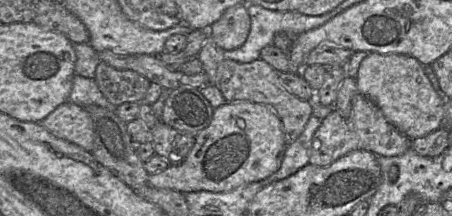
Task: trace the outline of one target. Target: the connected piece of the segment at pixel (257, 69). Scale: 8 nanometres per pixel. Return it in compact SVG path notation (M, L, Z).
M224 59L218 67L215 85L227 102L249 101L272 109L281 121L286 145L293 143L301 135L313 113L313 103L290 93L285 88L280 73L262 59L250 63Z

